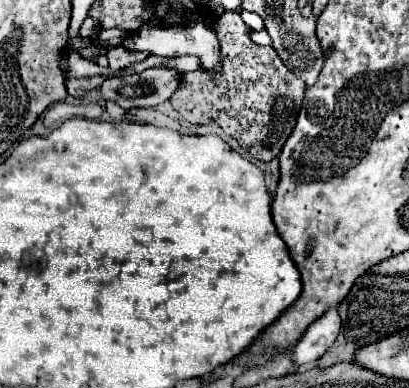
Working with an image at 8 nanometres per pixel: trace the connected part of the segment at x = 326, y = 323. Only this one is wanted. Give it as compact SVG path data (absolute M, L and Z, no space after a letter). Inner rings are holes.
M328 308L318 320L314 320L308 330L302 334L296 350L294 362L298 370L304 370L310 362L318 360L332 344L340 333L340 316L336 308ZM330 312L330 316L326 316Z

